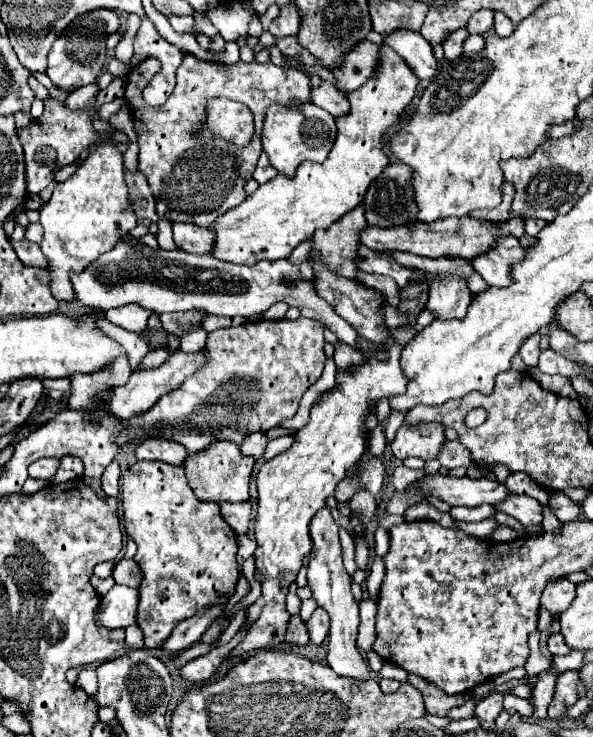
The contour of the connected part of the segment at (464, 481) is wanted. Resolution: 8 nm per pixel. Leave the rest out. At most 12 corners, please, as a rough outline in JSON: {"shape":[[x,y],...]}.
{"shape":[[425,476],[409,488],[451,506],[499,504],[511,492],[487,478]]}

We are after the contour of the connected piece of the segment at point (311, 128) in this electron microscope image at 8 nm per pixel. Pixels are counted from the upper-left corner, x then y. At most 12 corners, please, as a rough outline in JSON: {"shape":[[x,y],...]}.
{"shape":[[315,104],[267,108],[263,150],[293,178],[323,162],[335,118]]}

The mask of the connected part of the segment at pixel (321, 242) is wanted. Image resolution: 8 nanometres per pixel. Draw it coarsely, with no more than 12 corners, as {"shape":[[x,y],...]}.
{"shape":[[365,206],[313,234],[325,264],[355,278]]}

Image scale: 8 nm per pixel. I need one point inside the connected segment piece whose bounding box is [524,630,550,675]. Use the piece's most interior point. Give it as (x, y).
(536, 663)

